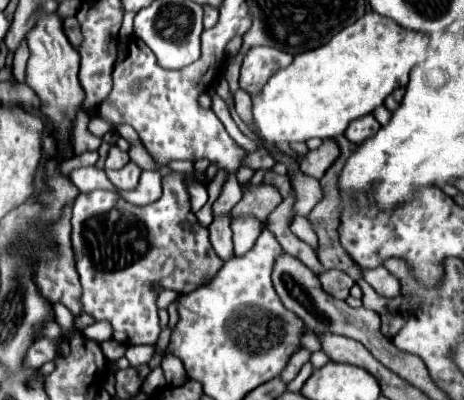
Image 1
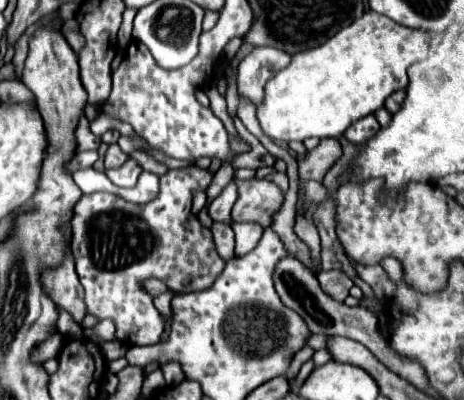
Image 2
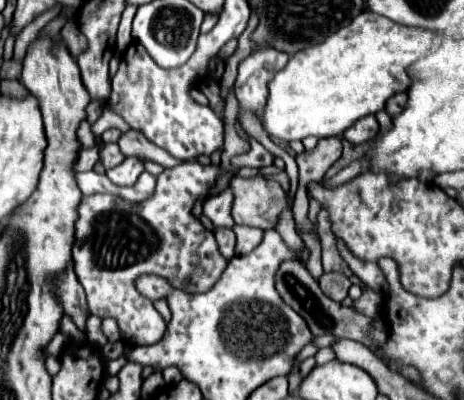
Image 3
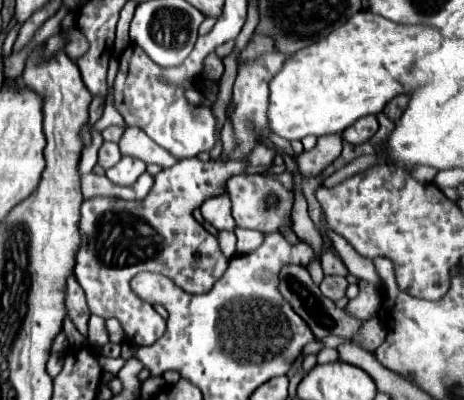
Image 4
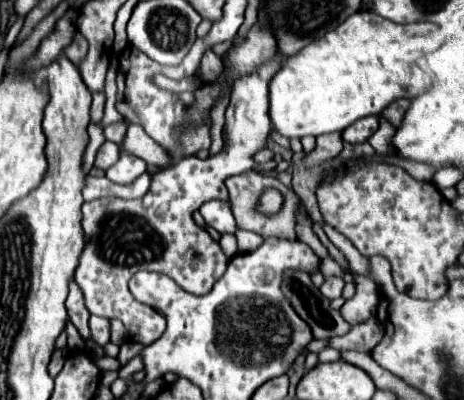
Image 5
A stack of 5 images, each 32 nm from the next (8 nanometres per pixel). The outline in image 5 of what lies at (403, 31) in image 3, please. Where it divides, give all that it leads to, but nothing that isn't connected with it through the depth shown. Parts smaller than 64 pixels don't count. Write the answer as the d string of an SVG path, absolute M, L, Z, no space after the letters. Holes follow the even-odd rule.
M374 12L352 14L348 20L344 20L344 24L320 40L314 40L296 56L286 58L284 66L270 80L270 120L274 124L274 130L286 138L342 132L364 116L380 114L394 100L412 100L420 96L426 88L432 86L432 78L418 66L418 58L422 58L426 50L438 50L442 42L444 36L432 22L392 24L392 20L384 20Z

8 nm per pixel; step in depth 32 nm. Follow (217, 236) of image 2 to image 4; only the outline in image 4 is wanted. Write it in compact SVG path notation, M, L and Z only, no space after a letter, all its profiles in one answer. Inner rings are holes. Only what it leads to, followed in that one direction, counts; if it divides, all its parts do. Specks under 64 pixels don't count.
M220 232L218 244L220 244L226 258L232 258L236 254L236 236L232 232Z

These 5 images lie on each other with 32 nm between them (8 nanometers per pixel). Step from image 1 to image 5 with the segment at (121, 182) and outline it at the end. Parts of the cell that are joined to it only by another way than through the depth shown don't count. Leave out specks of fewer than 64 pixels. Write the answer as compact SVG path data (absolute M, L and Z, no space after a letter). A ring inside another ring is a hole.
M120 150L120 158L114 166L110 166L106 170L106 178L116 184L130 184L144 172L146 172L146 162L142 158Z

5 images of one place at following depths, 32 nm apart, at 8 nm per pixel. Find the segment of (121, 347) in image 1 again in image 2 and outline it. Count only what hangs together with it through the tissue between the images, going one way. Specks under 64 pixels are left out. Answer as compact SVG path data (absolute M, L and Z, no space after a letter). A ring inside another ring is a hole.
M118 340L107 341L101 347L103 357L107 361L116 360L124 357L127 351L127 345Z

